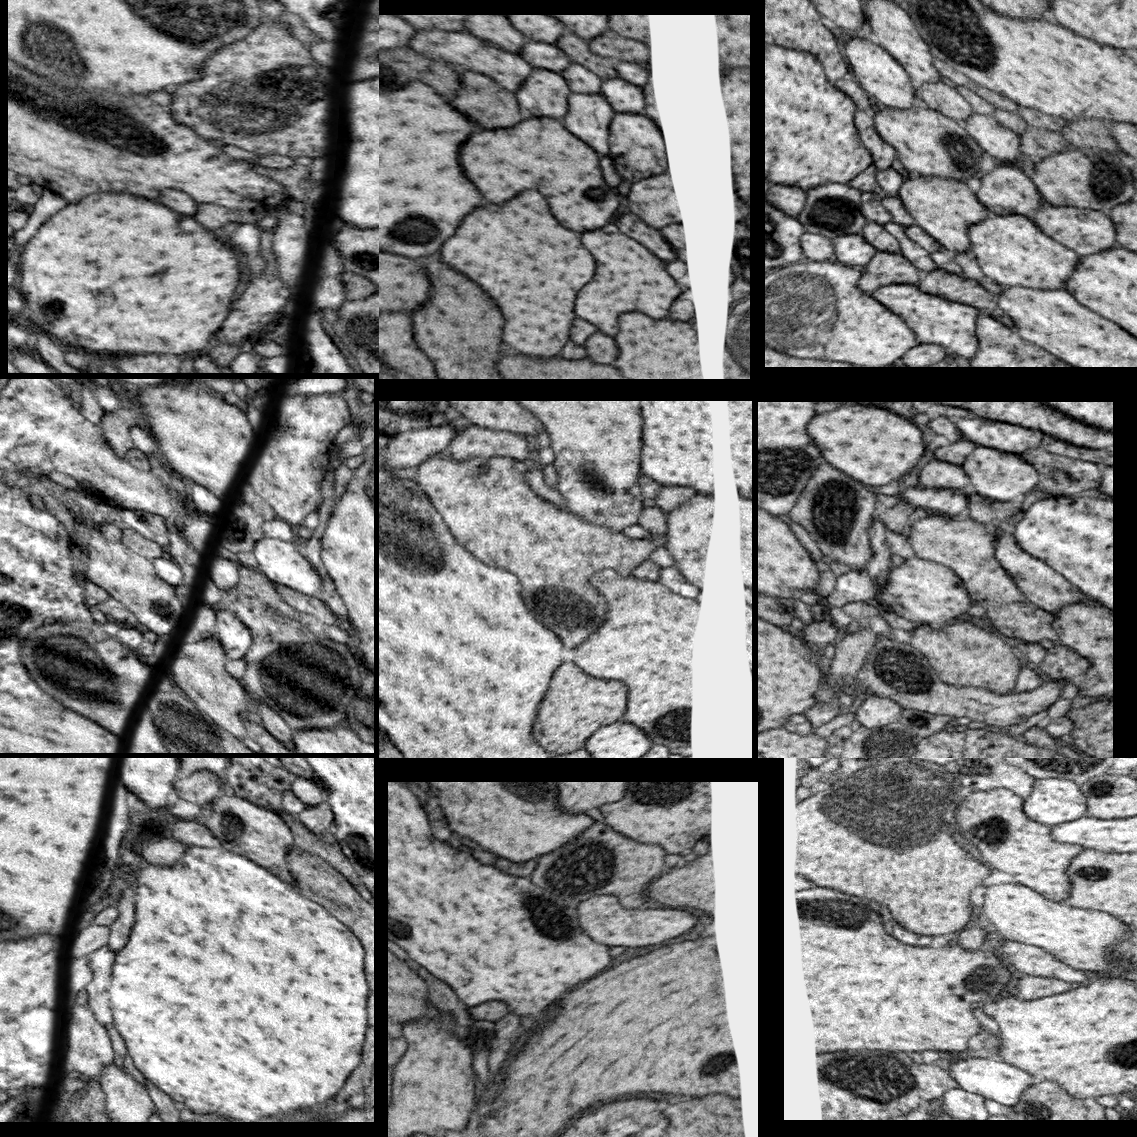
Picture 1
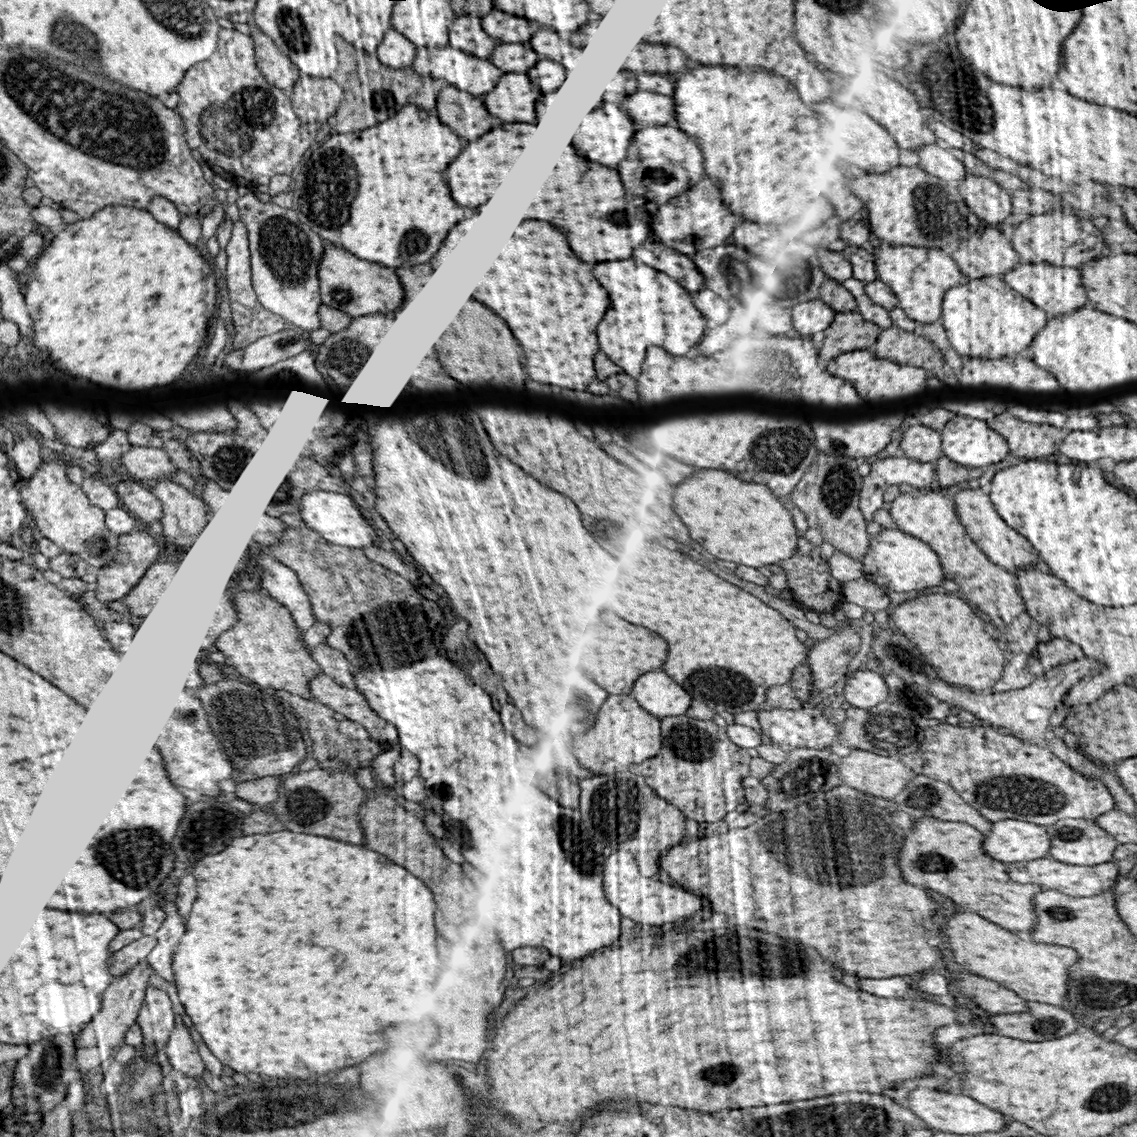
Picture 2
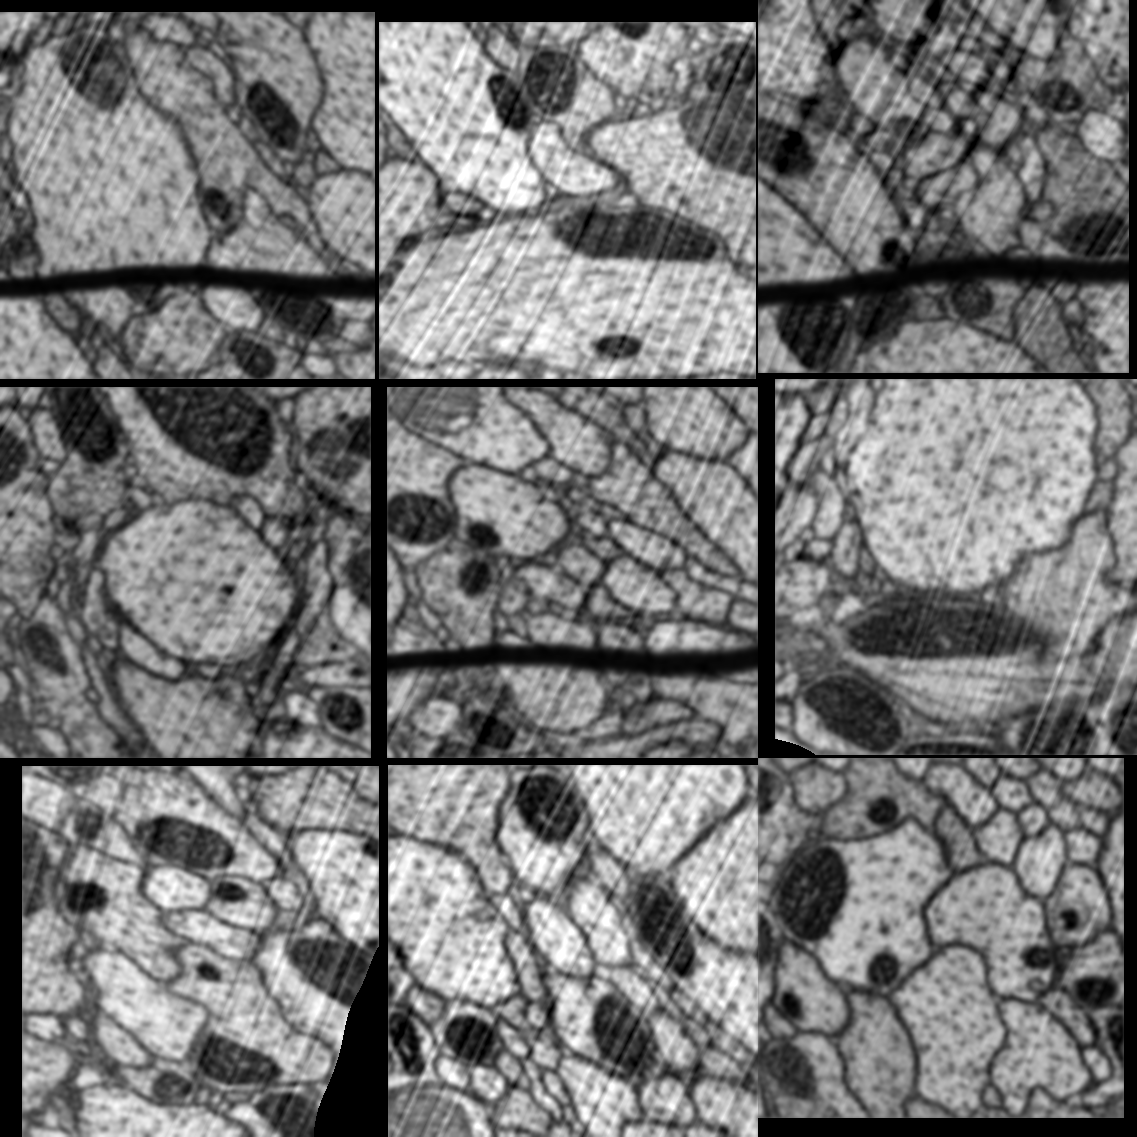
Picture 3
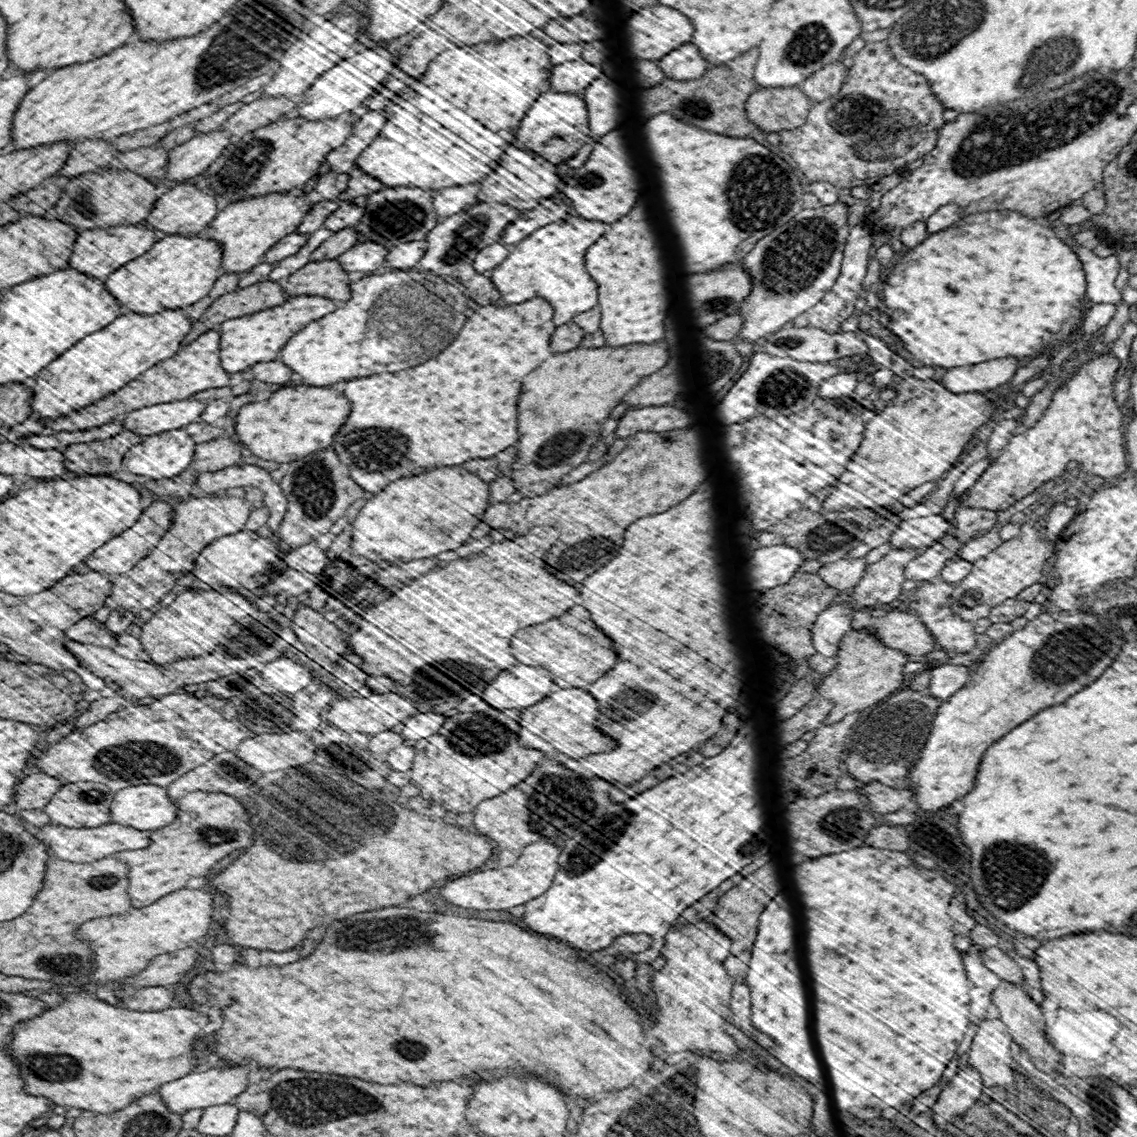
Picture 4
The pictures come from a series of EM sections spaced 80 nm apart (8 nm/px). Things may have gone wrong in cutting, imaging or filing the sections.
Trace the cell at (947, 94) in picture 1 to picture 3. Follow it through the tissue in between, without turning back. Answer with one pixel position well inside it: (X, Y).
(634, 988)

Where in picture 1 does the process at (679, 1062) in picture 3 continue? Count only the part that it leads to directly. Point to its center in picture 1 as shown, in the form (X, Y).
(996, 140)

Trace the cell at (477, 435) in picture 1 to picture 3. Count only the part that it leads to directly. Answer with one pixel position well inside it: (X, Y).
(205, 61)

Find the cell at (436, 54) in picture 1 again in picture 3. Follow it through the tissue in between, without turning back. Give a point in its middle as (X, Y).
(975, 803)

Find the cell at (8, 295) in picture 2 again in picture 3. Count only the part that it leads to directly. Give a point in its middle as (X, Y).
(97, 616)

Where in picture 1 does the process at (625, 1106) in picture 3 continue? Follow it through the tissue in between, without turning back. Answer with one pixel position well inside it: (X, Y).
(946, 208)

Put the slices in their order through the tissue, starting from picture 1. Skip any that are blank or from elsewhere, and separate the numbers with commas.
1, 4, 2, 3

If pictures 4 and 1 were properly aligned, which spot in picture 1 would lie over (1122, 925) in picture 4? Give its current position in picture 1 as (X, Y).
(9, 923)

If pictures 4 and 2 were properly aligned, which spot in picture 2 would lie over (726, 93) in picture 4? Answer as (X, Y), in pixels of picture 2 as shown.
(358, 88)

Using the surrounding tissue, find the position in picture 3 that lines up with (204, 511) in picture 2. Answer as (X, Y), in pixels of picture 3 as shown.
(1021, 128)

